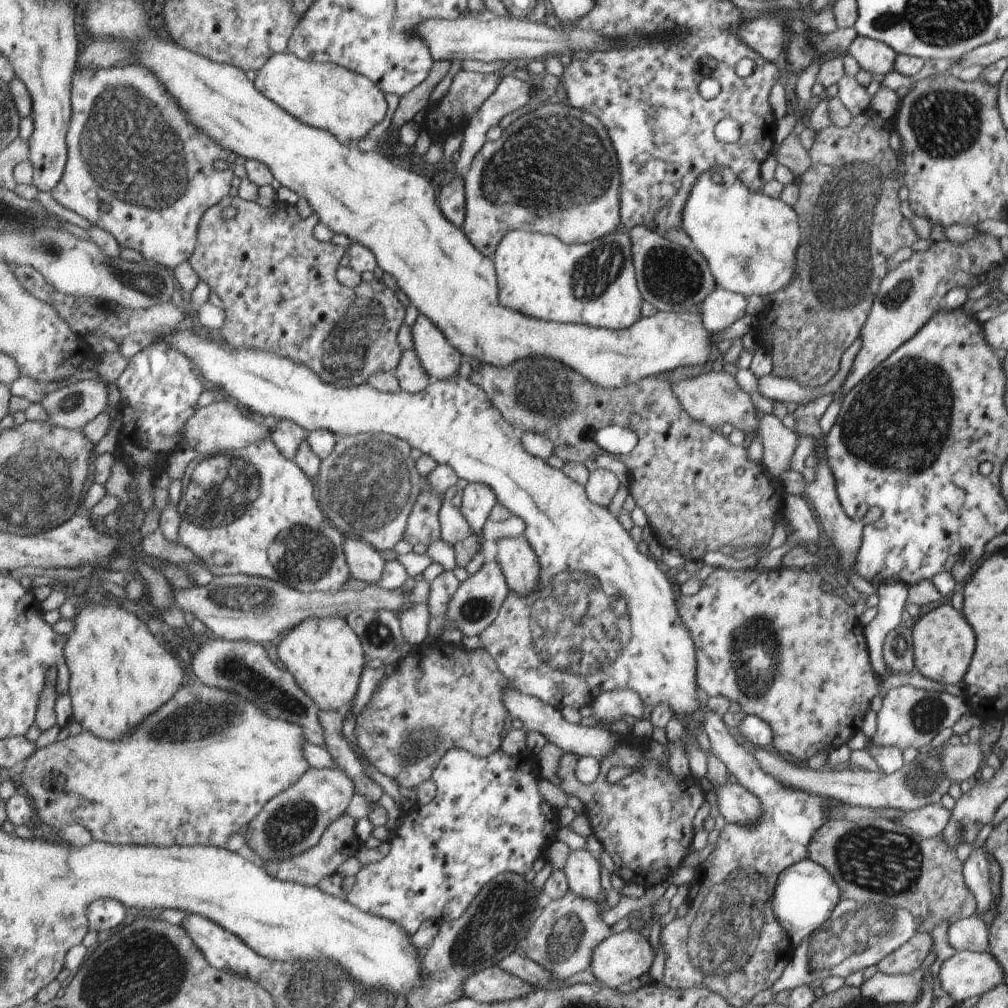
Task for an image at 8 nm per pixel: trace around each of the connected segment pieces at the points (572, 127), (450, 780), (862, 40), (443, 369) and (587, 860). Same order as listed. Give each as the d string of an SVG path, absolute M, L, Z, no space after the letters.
M555 102L554 104L545 104L540 107L529 111L518 118L515 118L506 128L501 131L499 138L496 141L486 140L482 147L475 153L475 156L471 159L470 165L466 170L465 174L462 176L462 181L464 184L464 193L466 194L466 220L461 223L461 229L467 234L467 238L470 242L487 257L491 257L494 250L498 248L499 241L502 236L508 231L509 226L501 226L499 224L499 218L501 218L501 210L495 208L493 204L499 204L499 202L509 202L513 206L523 206L519 208L513 208L513 220L519 220L517 226L513 224L513 228L520 228L521 231L530 231L531 233L541 233L553 234L557 238L563 238L563 242L567 244L581 244L581 242L593 242L595 238L601 238L609 232L613 232L619 224L619 172L617 172L617 160L615 160L616 152L613 152L611 144L609 144L609 139L607 134L605 134L605 128L603 128L602 121L595 115L571 108L563 102Z
M455 748L447 751L443 758L441 758L441 762L439 762L431 778L436 788L433 800L423 806L416 804L415 810L409 810L403 816L402 824L388 838L390 850L384 858L375 863L361 866L355 875L355 883L347 894L348 902L358 907L359 910L367 911L369 914L378 915L388 921L397 923L398 926L402 926L402 929L411 936L412 934L419 934L419 926L423 926L423 922L427 922L429 919L439 924L441 922L451 922L461 917L475 894L481 890L484 884L491 882L491 880L497 880L497 874L526 874L531 869L531 864L535 862L535 858L539 856L541 848L545 848L545 844L549 840L553 840L553 830L555 830L555 824L557 824L553 808L541 798L537 786L535 786L535 776L533 776L535 764L533 764L533 757L535 756L526 750L515 756L507 756L503 751L499 750L483 758L476 757L465 749Z
M856 35L848 44L847 54L855 59L860 69L880 78L891 72L896 52L881 41Z
M419 312L410 332L412 348L430 378L455 378L462 354L445 340L438 327Z
M583 848L569 851L562 868L568 890L580 897L601 900L603 889L599 883L599 868L600 864L594 853Z

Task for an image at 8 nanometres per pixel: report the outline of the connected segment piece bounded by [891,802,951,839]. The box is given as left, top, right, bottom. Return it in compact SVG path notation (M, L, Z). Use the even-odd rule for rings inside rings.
M937 802L904 812L899 819L891 820L907 827L922 839L928 839L942 832L950 816L951 811Z

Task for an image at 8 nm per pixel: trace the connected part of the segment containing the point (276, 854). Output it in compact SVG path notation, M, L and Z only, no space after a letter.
M311 767L297 784L272 798L261 813L251 821L245 833L246 849L249 849L263 867L268 861L284 861L291 857L298 857L308 850L315 848L326 830L338 821L347 810L347 805L353 796L354 784L347 778L347 773L341 769L316 769Z

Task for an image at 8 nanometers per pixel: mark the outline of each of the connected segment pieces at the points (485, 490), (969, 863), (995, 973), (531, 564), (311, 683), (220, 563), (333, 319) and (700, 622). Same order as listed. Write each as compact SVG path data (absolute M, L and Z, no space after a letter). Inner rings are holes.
M467 483L461 496L460 513L468 522L469 528L473 532L479 532L489 511L497 502L496 494L486 484Z
M984 846L972 847L969 855L962 863L962 877L971 890L976 900L977 910L975 914L979 918L987 912L989 902L991 902L991 892L989 892L989 866L985 860Z
M988 950L956 952L942 962L938 972L940 987L957 1004L993 989L1003 978L1002 966Z
M519 535L514 538L499 539L495 542L495 560L503 570L509 590L525 597L541 580L540 564L528 540Z
M309 617L300 622L295 628L285 634L278 642L276 652L278 659L293 673L299 686L305 690L313 700L318 702L321 710L338 710L342 712L347 702L357 692L359 674L363 668L363 652L361 652L361 639L355 634L354 629L343 617Z
M271 438L230 453L210 456L198 453L188 462L180 482L176 508L181 514L182 526L177 541L202 558L215 576L248 574L265 577L306 593L341 591L349 581L350 569L343 550L345 535L333 526L327 509L321 506L320 489L298 462L287 458Z
M238 194L235 196L227 195L222 198L222 201L207 210L200 223L198 232L198 246L195 252L191 255L190 263L197 271L201 280L206 282L219 296L223 302L226 318L220 330L221 340L225 341L230 347L236 349L255 348L260 351L267 351L280 357L287 357L293 362L300 365L307 365L311 370L314 370L326 383L338 386L339 388L354 387L355 385L362 385L367 382L368 378L376 372L387 371L393 372L394 368L398 365L400 354L402 350L397 344L397 330L403 324L403 316L405 307L395 297L395 294L380 279L373 278L371 281L360 281L354 287L347 287L339 280L337 280L337 270L339 266L344 265L347 249L333 243L319 242L313 236L313 230L317 228L320 222L320 216L313 212L306 218L301 218L297 212L297 206L277 201L275 206L264 207L257 204L255 201L247 202L243 200ZM233 206L237 209L237 214L233 219L223 220L223 208Z
M779 566L772 570L725 570L714 569L701 583L696 594L679 595L677 600L677 612L686 628L693 636L694 650L697 652L697 687L707 697L722 696L730 703L737 702L740 710L746 715L763 719L772 730L771 745L779 754L789 754L797 760L807 760L819 751L828 752L831 749L845 745L858 730L861 716L869 706L869 700L879 690L879 680L873 674L868 650L865 650L866 638L863 638L861 624L853 616L853 608L841 600L841 596L833 596L829 592L821 590L821 576L816 571L805 572L798 567Z

